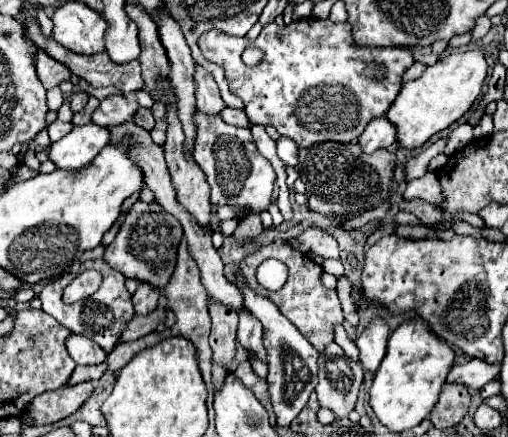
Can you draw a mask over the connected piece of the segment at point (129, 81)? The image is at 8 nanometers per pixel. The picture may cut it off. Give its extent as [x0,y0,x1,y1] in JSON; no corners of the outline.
[25,16,143,94]

